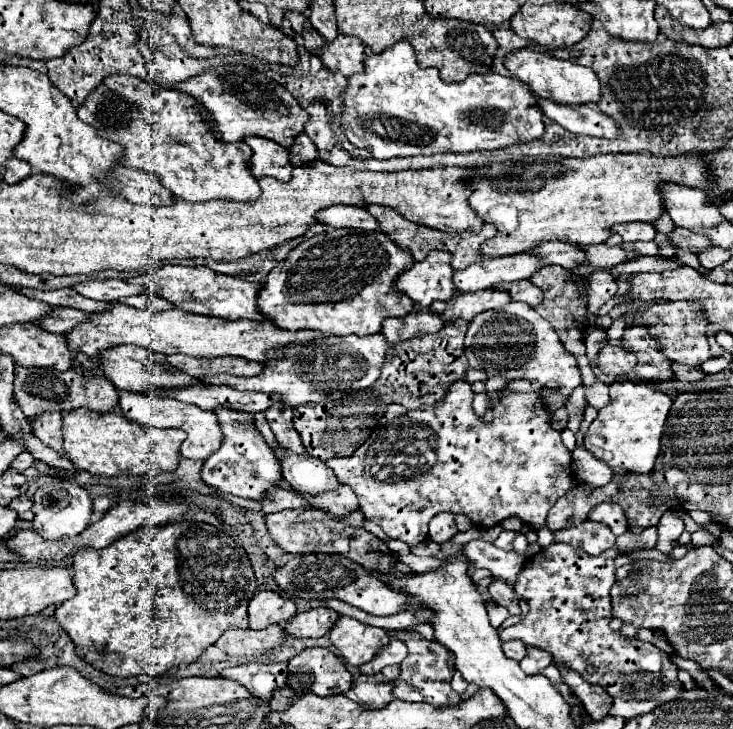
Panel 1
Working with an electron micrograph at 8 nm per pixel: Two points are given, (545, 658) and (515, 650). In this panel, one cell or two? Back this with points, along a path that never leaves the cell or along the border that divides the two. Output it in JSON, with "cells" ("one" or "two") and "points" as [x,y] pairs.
{"cells":"two","points":[[520,662],[525,658],[526,645]]}

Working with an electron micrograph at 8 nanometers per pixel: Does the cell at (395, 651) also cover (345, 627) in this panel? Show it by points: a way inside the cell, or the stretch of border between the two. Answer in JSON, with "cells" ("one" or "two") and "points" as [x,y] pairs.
{"cells":"two","points":[[359,667],[372,661],[375,655],[384,646],[388,645],[390,636]]}

